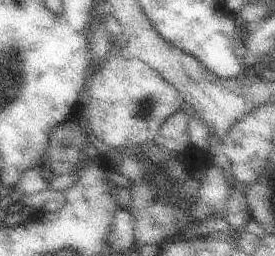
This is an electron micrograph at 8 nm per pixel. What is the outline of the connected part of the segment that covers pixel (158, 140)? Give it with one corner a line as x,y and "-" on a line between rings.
177,110
175,114
167,116
161,122
157,134
153,136
153,142
169,152
179,152
179,154
189,152
191,142
187,136
187,114

